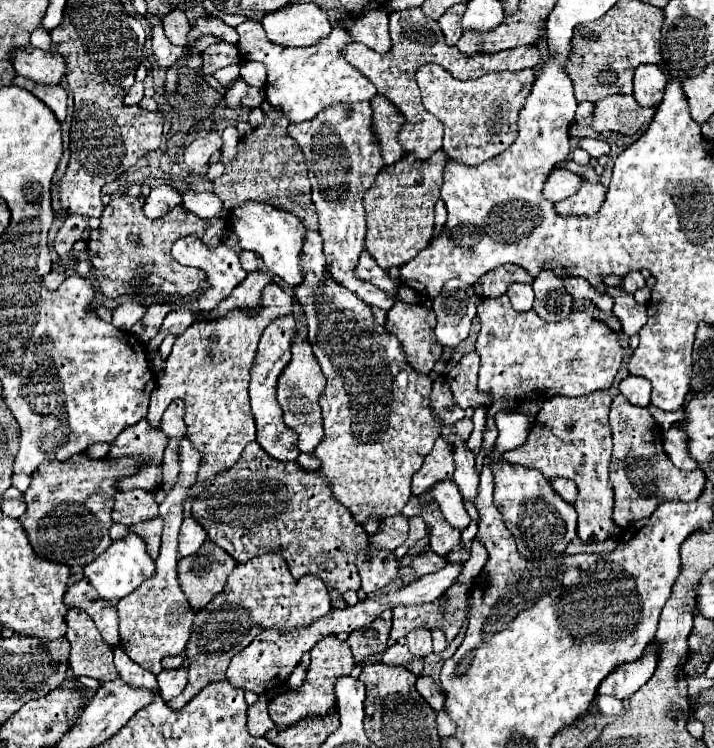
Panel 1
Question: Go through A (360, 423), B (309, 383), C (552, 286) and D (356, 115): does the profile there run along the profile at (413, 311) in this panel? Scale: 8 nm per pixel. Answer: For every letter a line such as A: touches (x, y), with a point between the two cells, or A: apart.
A: touches (404, 352)
B: apart
C: apart
D: touches (392, 305)

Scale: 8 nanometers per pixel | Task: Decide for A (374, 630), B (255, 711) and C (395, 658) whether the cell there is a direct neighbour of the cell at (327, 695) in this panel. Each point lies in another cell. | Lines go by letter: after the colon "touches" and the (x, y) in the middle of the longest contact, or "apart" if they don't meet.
A: touches (349, 649)
B: touches (269, 714)
C: apart

